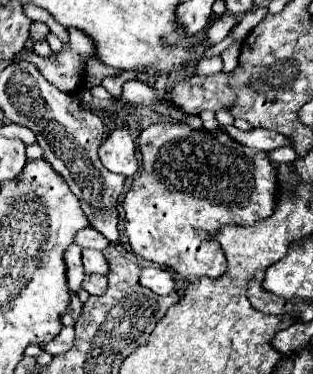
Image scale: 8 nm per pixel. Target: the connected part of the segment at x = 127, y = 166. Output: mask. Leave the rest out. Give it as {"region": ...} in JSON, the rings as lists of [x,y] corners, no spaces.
{"region":[[[126,128],[114,130],[100,146],[98,156],[102,164],[116,174],[124,174],[126,178],[134,176],[138,170],[138,160],[136,160],[136,146],[132,142],[132,136],[128,134]]]}

